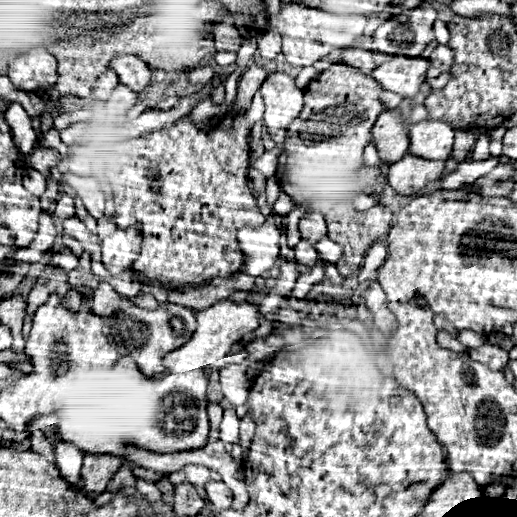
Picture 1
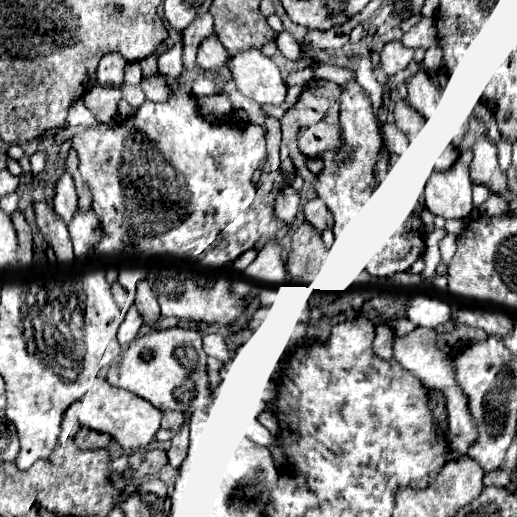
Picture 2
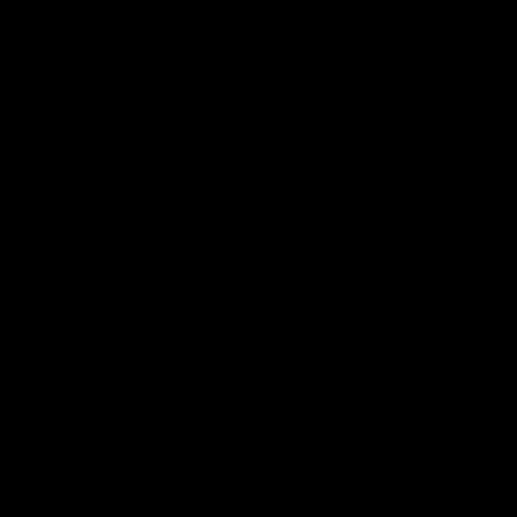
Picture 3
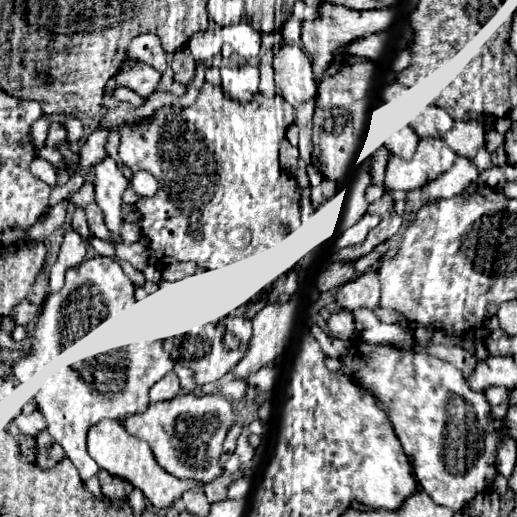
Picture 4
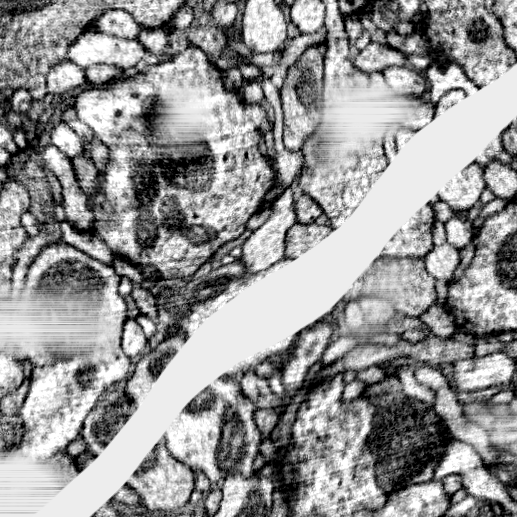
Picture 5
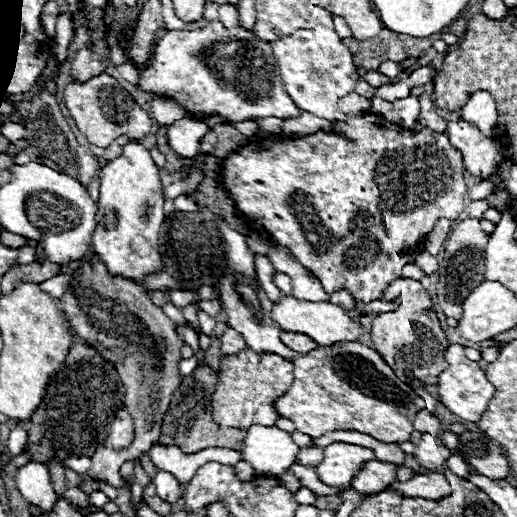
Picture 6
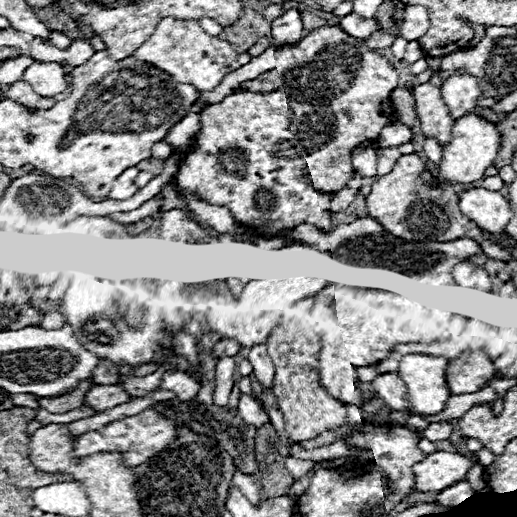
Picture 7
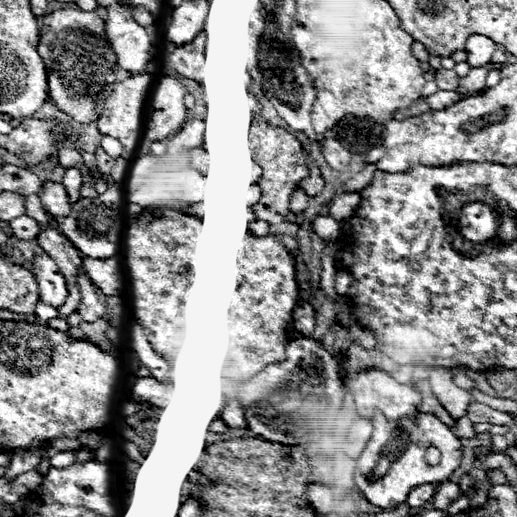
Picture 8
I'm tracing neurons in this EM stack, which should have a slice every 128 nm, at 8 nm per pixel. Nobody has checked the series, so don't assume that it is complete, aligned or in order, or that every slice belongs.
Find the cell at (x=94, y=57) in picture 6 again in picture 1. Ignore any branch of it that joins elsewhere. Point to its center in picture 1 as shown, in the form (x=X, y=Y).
(x=99, y=470)

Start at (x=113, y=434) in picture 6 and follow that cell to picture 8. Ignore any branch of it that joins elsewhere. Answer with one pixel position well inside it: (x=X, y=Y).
(x=480, y=47)

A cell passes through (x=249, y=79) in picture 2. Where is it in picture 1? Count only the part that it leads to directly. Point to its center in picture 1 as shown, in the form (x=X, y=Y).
(x=284, y=100)

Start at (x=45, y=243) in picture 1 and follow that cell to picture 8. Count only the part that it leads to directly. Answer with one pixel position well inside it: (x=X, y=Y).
(x=188, y=515)

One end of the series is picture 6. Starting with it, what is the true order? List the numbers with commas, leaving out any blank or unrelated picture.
6, 7, 5, 2, 4, 1, 8

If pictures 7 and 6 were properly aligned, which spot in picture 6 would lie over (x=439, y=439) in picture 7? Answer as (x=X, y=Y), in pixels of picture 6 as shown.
(x=321, y=515)

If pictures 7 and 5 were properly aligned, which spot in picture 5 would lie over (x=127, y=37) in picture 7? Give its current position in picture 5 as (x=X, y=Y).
(x=3, y=282)

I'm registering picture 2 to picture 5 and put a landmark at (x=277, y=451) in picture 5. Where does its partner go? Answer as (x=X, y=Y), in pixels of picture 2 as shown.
(x=287, y=407)

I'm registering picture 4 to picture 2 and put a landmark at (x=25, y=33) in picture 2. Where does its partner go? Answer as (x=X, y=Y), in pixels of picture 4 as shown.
(x=45, y=11)

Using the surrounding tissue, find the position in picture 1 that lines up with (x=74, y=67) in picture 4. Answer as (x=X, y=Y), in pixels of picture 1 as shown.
(x=44, y=80)

